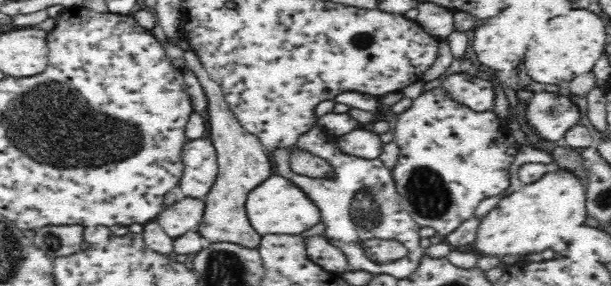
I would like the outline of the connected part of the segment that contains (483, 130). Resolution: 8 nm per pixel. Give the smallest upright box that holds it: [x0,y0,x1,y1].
[392,87,518,237]

